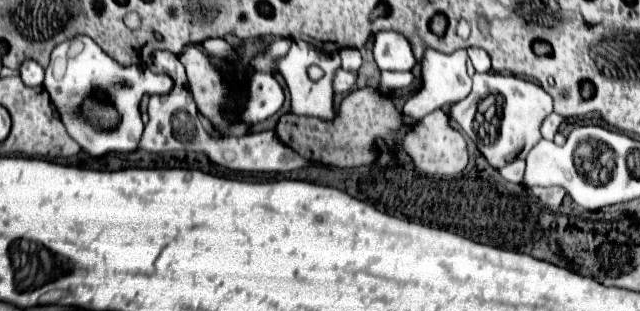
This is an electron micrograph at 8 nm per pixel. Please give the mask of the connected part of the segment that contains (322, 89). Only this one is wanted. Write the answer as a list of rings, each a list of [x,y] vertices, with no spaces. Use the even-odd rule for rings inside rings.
[[[293,42],[289,54],[285,54],[285,56],[281,56],[281,58],[275,60],[277,72],[283,76],[285,84],[289,86],[289,94],[291,94],[291,112],[331,120],[331,116],[335,114],[335,110],[333,110],[333,88],[331,88],[331,78],[333,78],[333,72],[335,72],[339,66],[341,66],[339,52],[327,54],[327,52],[321,52],[321,50],[317,50],[315,46],[311,46],[311,44],[307,44],[307,42]],[[309,66],[319,66],[319,68],[325,72],[323,78],[311,80],[309,74],[307,74]]]

